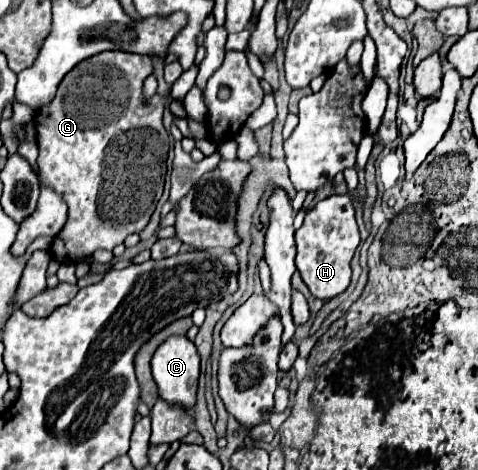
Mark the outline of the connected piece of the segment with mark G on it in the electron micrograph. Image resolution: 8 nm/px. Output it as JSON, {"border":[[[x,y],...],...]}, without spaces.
{"border":[[[125,51],[99,53],[75,65],[59,83],[53,101],[33,113],[41,183],[55,189],[69,205],[69,219],[51,247],[51,255],[59,263],[79,263],[97,249],[111,251],[115,245],[123,243],[127,235],[141,233],[141,229],[149,223],[151,213],[155,211],[167,173],[165,161],[169,151],[169,133],[161,123],[161,99],[157,99],[157,103],[145,103],[143,81],[149,75],[149,57]]]}

